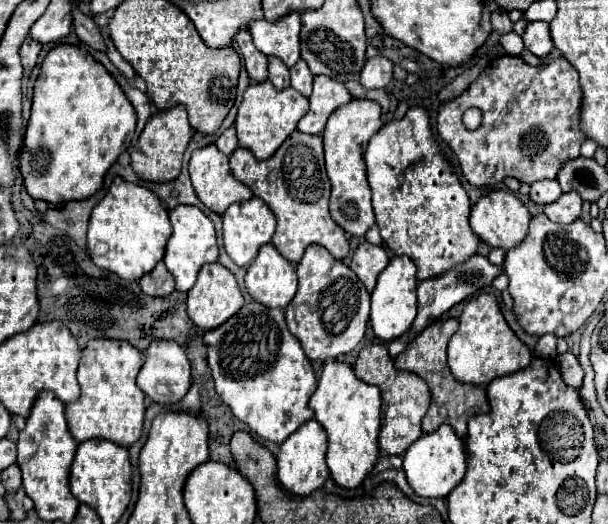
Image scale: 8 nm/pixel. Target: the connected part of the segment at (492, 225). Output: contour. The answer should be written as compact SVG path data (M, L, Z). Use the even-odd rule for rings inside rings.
M492 190L486 192L484 196L478 198L476 204L472 204L472 212L470 212L470 228L474 230L474 234L484 240L488 246L494 248L512 248L514 244L520 244L520 240L524 240L526 232L528 232L528 220L530 214L526 210L526 206L508 190Z

